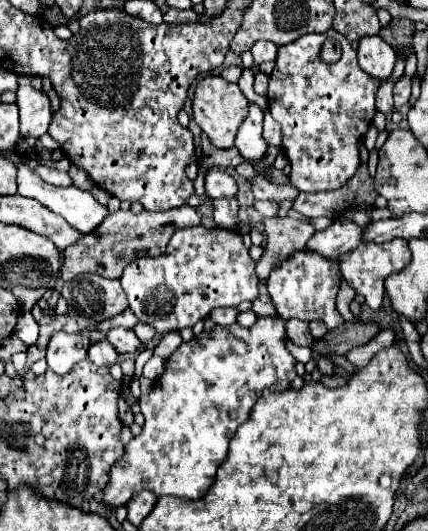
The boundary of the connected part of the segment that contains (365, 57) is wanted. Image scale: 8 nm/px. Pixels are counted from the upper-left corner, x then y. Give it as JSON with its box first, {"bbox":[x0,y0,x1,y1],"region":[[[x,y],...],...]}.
{"bbox":[357,35,395,79],"region":[[[367,35],[359,41],[357,47],[357,59],[359,65],[365,73],[377,77],[377,79],[387,79],[393,71],[395,65],[395,51],[391,45],[387,45],[379,35]]]}

